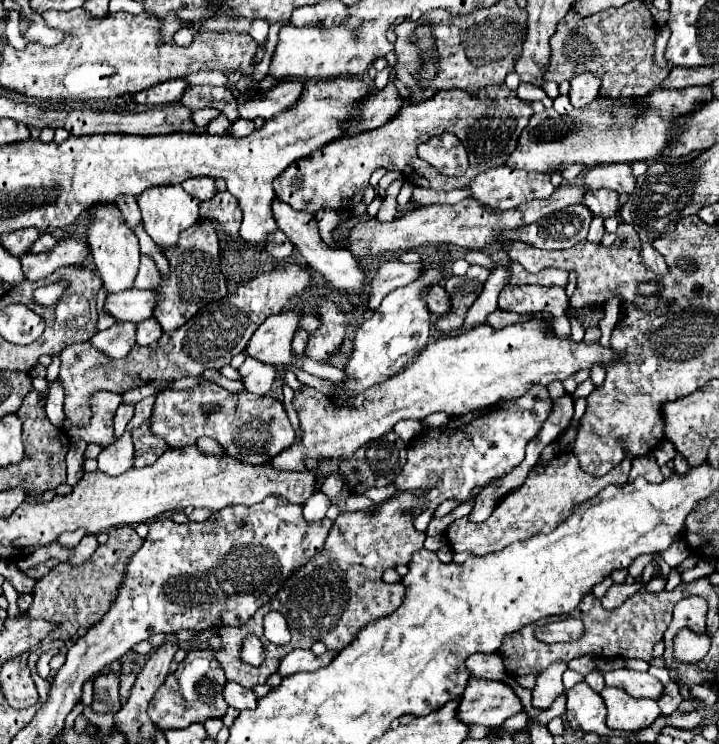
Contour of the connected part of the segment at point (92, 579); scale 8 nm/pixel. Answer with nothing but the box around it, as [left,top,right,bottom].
[26,525,144,637]

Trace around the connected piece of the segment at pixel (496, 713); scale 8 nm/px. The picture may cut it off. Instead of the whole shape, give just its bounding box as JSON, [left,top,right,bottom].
[456,677,522,727]

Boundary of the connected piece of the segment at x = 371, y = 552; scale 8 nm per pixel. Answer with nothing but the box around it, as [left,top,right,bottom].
[216,489,426,687]

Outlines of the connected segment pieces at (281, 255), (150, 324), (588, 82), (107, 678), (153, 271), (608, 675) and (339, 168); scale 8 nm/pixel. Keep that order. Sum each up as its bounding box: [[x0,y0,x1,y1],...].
[[266,231,294,259],[136,317,162,345],[570,73,600,107],[94,673,120,711],[134,255,162,289],[604,669,662,699],[272,89,534,213]]

